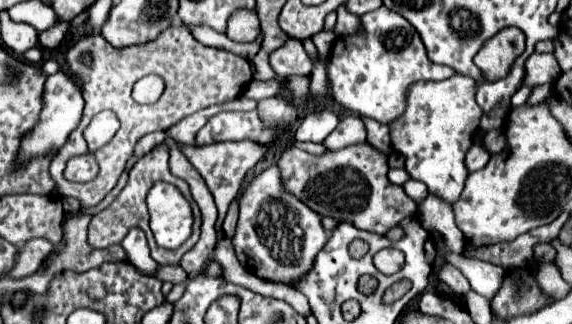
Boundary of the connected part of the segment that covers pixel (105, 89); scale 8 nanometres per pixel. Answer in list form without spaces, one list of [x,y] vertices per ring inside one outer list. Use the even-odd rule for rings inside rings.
[[[179,24],[163,30],[157,36],[157,40],[151,40],[145,44],[135,44],[135,46],[123,48],[123,50],[111,48],[111,44],[99,34],[85,36],[75,46],[69,48],[67,64],[69,64],[71,72],[77,74],[79,80],[83,82],[85,108],[83,108],[79,126],[69,134],[67,142],[59,148],[57,156],[51,162],[49,172],[51,172],[51,178],[55,180],[55,184],[59,184],[59,194],[79,198],[83,208],[97,206],[113,190],[121,172],[125,170],[127,160],[133,156],[133,148],[141,136],[155,132],[155,130],[167,130],[173,124],[177,124],[179,120],[183,120],[185,116],[189,116],[201,108],[229,102],[229,100],[237,98],[239,94],[243,94],[245,86],[251,82],[251,68],[245,58],[225,52],[221,48],[213,50],[213,48],[207,48],[207,46],[195,42],[195,38]],[[85,54],[91,56],[89,66],[81,62],[81,58]],[[149,74],[157,74],[165,80],[165,92],[161,94],[161,98],[155,104],[141,106],[131,98],[131,90],[139,78],[149,76]],[[103,110],[113,110],[121,122],[121,128],[117,130],[117,134],[113,136],[111,142],[107,142],[103,148],[93,152],[93,156],[99,164],[99,174],[95,180],[85,182],[85,184],[67,182],[63,178],[63,162],[89,152],[89,150],[83,150],[83,130],[91,122],[91,118]]]

